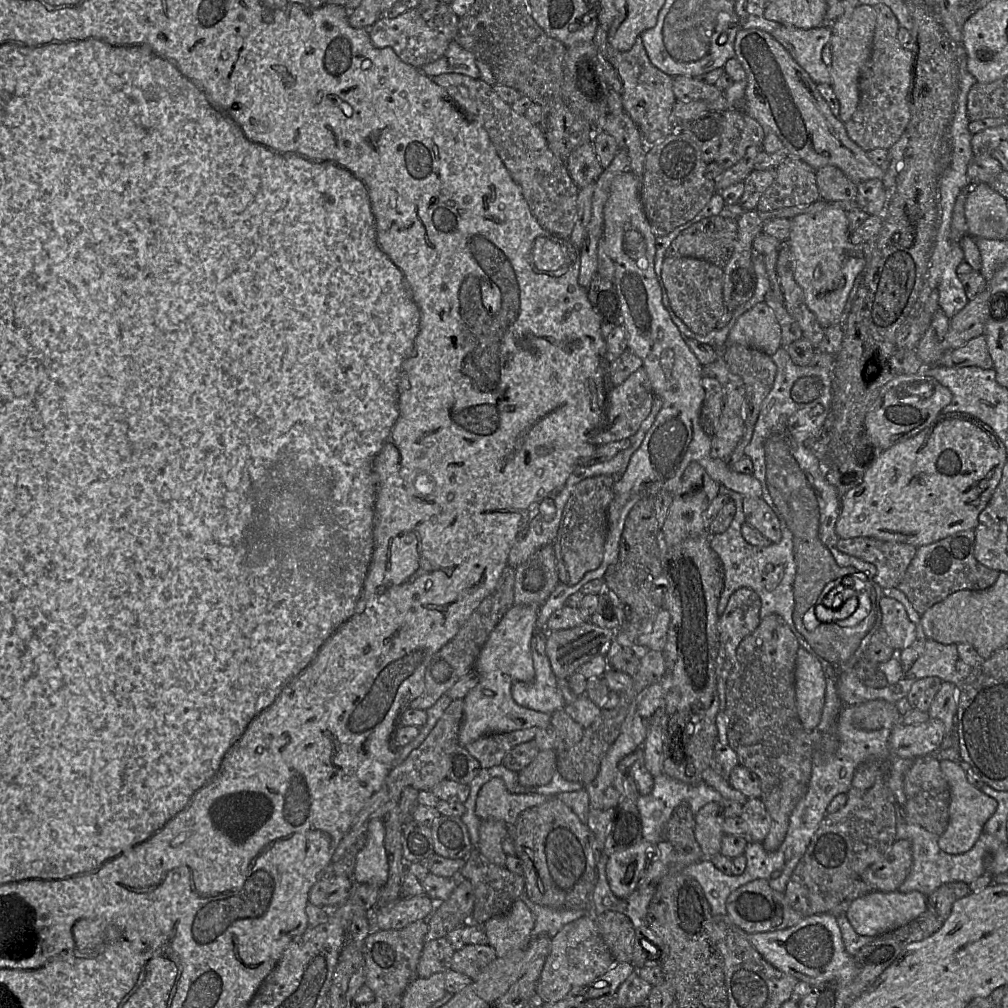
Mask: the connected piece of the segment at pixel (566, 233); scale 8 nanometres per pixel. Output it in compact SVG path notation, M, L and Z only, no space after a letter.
M457 73L431 78L448 92L467 116L481 121L511 177L520 185L522 194L539 224L550 233L569 239L576 222L579 188L570 176L566 161L549 148L540 126L530 122L526 116L516 113L511 105L481 79Z

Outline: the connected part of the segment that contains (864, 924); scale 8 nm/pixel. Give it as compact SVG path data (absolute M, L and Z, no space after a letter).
M898 890L892 892L873 891L848 903L845 916L857 934L876 938L920 916L927 910L926 899L925 895L916 890L908 893Z

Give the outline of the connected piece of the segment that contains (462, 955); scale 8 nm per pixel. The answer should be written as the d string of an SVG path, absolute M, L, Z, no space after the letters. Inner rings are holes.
M467 944L454 952L451 970L475 978L489 963L497 958L494 948L486 944Z

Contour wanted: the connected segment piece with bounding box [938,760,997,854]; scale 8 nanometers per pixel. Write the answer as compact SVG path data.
M940 760L939 765L949 785L950 803L948 824L939 835L938 845L948 854L961 854L968 851L983 832L985 822L997 809L997 801L970 784L957 761Z

